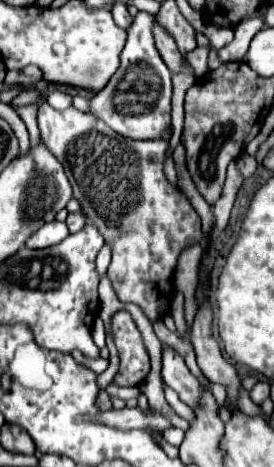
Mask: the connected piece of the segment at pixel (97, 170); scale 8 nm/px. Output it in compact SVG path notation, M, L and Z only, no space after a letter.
M46 102L38 108L38 126L46 146L62 162L74 188L74 198L80 200L82 214L98 228L98 232L102 232L106 244L112 248L108 278L118 300L140 306L150 322L160 320L168 312L174 298L172 276L176 272L178 256L184 248L202 240L200 216L192 208L190 200L176 186L172 186L164 174L164 162L170 144L166 140L134 142L126 136L114 134L112 128L106 128L106 124L92 114L84 114L76 108L58 112Z

